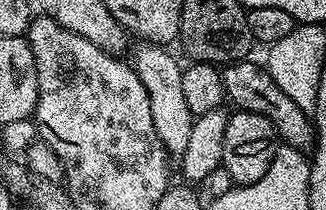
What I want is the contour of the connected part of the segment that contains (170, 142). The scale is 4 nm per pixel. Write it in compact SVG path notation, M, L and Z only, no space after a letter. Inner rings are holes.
M143 43L135 53L133 68L135 73L145 83L145 91L149 91L149 108L153 114L153 127L157 127L157 135L164 149L172 158L182 158L185 146L189 144L189 135L193 132L195 118L185 103L185 94L181 88L181 75L184 66L168 50L161 45Z

